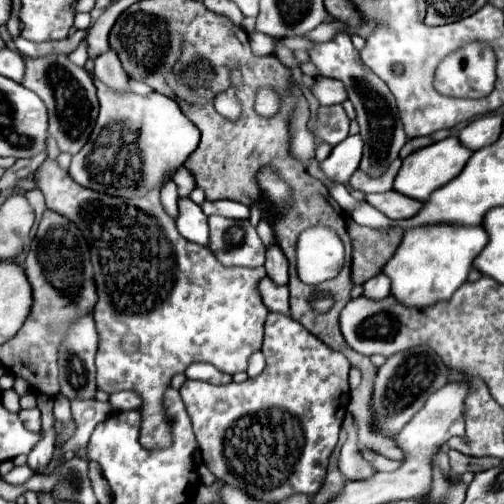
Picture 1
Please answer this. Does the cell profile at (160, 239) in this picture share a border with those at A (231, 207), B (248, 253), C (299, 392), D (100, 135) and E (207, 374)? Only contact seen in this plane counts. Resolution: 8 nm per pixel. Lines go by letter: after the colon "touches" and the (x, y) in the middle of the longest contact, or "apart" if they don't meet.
A: apart
B: touches (228, 266)
C: touches (263, 331)
D: touches (107, 193)
E: touches (209, 364)

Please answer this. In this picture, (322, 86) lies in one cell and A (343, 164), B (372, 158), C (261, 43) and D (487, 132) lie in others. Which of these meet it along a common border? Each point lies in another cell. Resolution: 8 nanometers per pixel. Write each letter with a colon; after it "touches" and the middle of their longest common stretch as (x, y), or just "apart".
A: apart
B: touches (337, 80)
C: apart
D: apart

